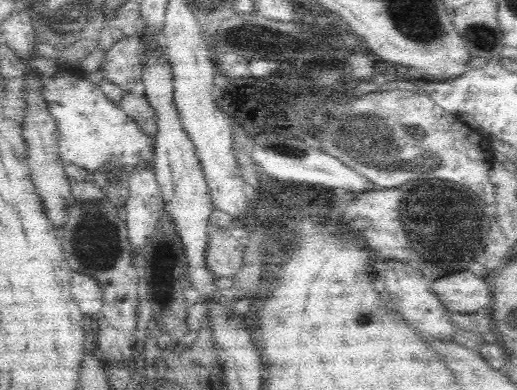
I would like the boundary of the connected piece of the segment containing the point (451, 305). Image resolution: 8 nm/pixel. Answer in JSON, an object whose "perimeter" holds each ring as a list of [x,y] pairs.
{"perimeter":[[[463,271],[463,273],[451,275],[451,277],[447,277],[447,279],[439,279],[439,281],[433,283],[433,291],[441,295],[441,302],[443,305],[447,305],[449,313],[455,311],[455,314],[475,313],[475,311],[487,307],[487,305],[491,303],[489,297],[492,295],[492,293],[487,291],[487,287],[490,287],[490,285],[487,285],[481,277],[471,275],[469,271]]]}

